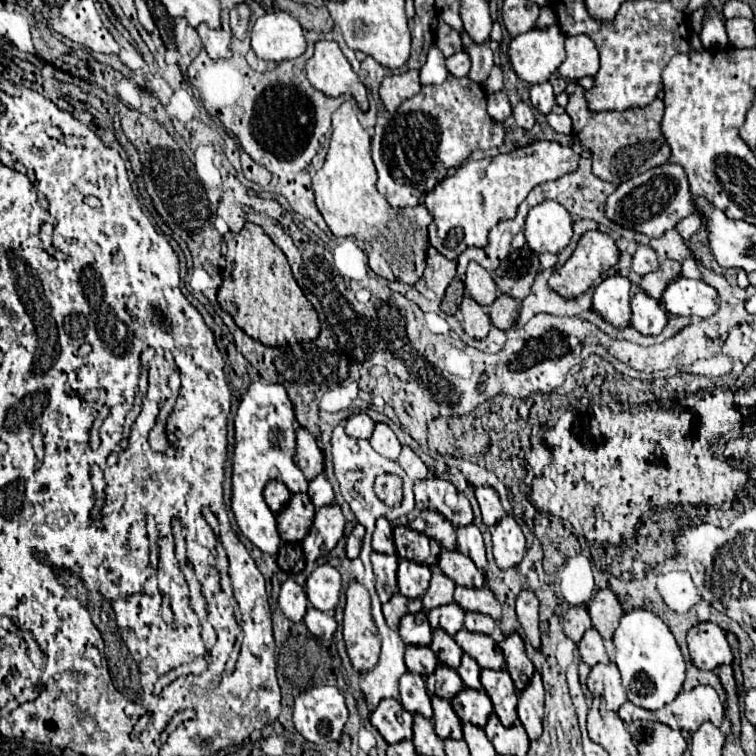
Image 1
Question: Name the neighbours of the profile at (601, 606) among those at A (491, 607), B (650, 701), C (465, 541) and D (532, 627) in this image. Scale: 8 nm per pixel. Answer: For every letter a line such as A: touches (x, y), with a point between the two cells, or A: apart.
A: apart
B: touches (618, 625)
C: apart
D: apart

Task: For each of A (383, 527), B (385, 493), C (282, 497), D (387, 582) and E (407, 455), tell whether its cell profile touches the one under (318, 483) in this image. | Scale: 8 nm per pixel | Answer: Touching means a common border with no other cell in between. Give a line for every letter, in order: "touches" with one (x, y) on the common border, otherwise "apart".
A: apart
B: apart
C: apart
D: apart
E: apart

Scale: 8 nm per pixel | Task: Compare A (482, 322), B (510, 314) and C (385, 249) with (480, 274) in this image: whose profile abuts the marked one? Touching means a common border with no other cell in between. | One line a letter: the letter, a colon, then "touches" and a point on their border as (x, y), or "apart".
A: touches (475, 301)
B: touches (492, 301)
C: apart

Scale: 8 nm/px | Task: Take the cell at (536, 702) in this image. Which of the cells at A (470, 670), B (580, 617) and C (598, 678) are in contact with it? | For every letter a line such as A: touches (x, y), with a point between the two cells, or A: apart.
A: apart
B: apart
C: apart

